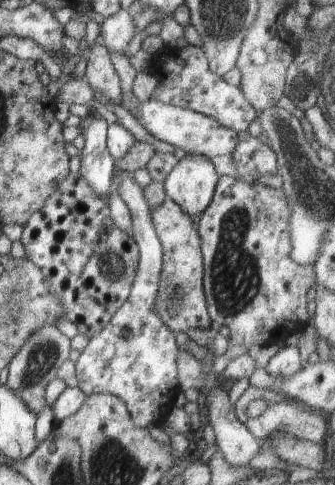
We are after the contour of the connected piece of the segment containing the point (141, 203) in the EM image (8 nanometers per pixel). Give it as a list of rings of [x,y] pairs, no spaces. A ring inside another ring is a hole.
[[[116,169],[114,182],[131,213],[130,234],[139,247],[139,262],[128,299],[100,333],[89,338],[75,362],[77,387],[86,395],[112,394],[119,397],[126,404],[134,425],[149,429],[149,425],[161,423],[169,415],[180,391],[177,376],[180,347],[176,344],[175,333],[165,325],[155,306],[163,247],[153,224],[151,207],[145,200],[143,190],[135,182],[133,173]]]

